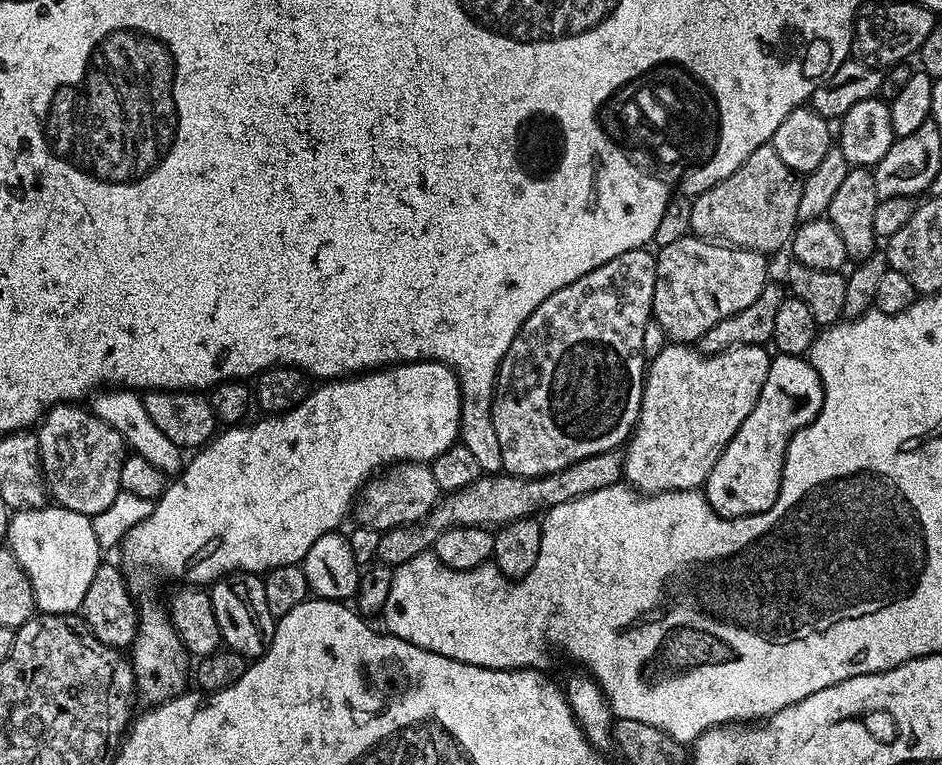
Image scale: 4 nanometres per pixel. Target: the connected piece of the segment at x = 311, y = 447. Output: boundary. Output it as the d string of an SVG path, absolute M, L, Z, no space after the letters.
M415 360L413 364L398 364L379 370L369 370L363 374L330 380L316 387L309 391L308 396L297 408L292 408L289 412L265 415L260 418L264 420L258 421L257 424L244 422L239 426L225 427L215 439L199 449L193 455L196 457L189 464L187 461L183 465L182 471L169 483L168 489L151 505L152 513L123 533L122 549L124 548L125 558L136 568L145 568L156 576L173 576L174 579L180 580L176 582L183 582L188 586L208 586L223 576L229 576L231 572L267 574L278 567L299 565L306 558L310 546L318 542L318 538L331 537L332 531L344 519L349 519L362 489L368 484L373 473L387 469L397 462L436 460L438 454L450 450L453 444L457 443L462 432L460 379L452 369L439 364L436 360Z

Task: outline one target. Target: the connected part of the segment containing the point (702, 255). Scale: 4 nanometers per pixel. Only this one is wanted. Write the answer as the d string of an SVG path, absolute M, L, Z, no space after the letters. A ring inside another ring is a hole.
M691 234L661 247L655 257L652 317L655 324L662 326L665 337L678 344L699 342L714 322L722 322L722 318L730 318L738 314L738 310L746 310L746 306L750 306L750 302L754 302L754 298L758 298L770 283L769 257L765 253L702 240Z

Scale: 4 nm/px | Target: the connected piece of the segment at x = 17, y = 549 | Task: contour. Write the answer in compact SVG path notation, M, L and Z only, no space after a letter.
M59 506L13 511L6 544L30 578L34 602L41 613L59 616L79 613L82 598L86 598L86 589L94 579L94 570L102 562L91 516Z

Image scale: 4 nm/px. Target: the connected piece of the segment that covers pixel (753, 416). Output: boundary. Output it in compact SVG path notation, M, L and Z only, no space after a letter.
M773 355L754 410L746 414L746 422L738 426L738 434L722 450L718 462L714 462L714 470L710 470L707 482L702 485L712 509L728 520L770 510L780 493L788 443L798 430L817 423L819 416L816 415L823 408L824 384L808 358Z

